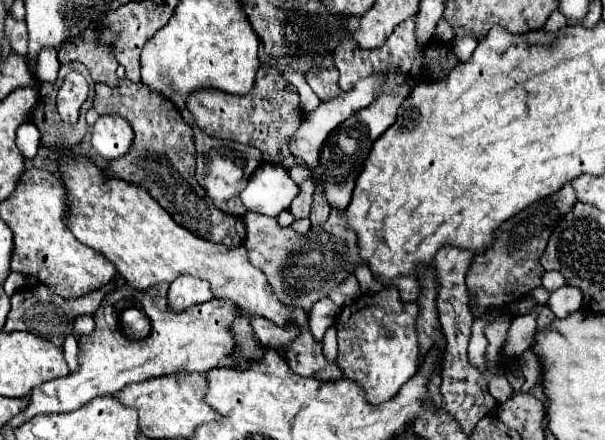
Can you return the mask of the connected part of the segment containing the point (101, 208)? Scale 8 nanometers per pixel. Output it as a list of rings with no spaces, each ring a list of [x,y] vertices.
[[[59,157],[59,173],[63,187],[67,189],[69,207],[65,225],[71,233],[87,247],[99,251],[107,261],[111,261],[117,273],[135,289],[143,291],[157,283],[171,283],[179,275],[195,275],[199,279],[207,279],[211,283],[211,291],[215,297],[233,299],[241,309],[239,319],[235,321],[235,339],[237,353],[231,357],[233,365],[245,367],[249,359],[261,361],[263,347],[253,341],[251,333],[251,317],[259,315],[277,325],[285,325],[295,321],[301,327],[301,335],[291,343],[291,347],[283,353],[289,367],[303,375],[315,377],[321,381],[337,381],[341,379],[337,363],[329,363],[321,349],[323,345],[313,339],[309,331],[309,321],[303,309],[287,309],[275,293],[271,293],[271,285],[263,277],[263,271],[255,269],[247,259],[247,249],[235,247],[227,249],[225,245],[215,245],[211,241],[203,241],[177,225],[171,215],[153,201],[153,197],[133,183],[125,183],[121,179],[103,177],[105,173],[89,159],[89,157]]]

